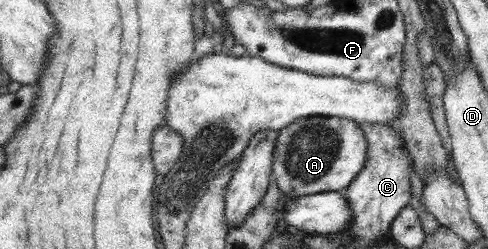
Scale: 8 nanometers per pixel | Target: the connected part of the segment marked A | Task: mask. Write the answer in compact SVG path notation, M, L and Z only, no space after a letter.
M309 116L279 131L271 179L287 201L314 193L343 191L365 167L366 153L366 137L357 122L340 117Z

